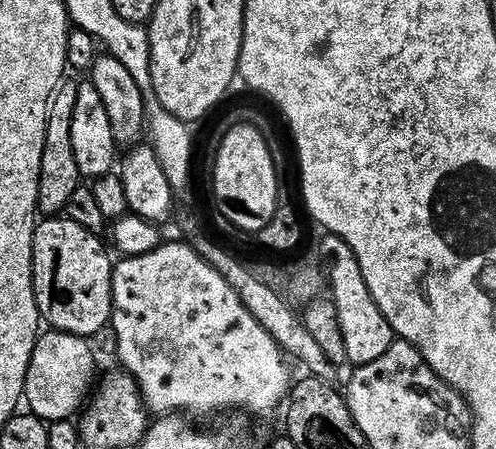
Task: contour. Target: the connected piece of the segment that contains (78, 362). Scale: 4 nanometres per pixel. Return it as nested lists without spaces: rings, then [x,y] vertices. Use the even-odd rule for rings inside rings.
[[[46,332],[39,337],[34,344],[34,351],[28,364],[26,373],[26,389],[24,391],[24,402],[29,413],[35,418],[41,418],[47,424],[62,422],[65,418],[70,418],[83,409],[84,403],[91,397],[92,387],[95,385],[94,378],[94,354],[90,351],[91,343],[87,339],[75,334],[60,334],[57,332]]]

